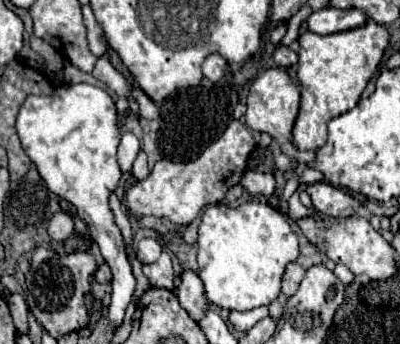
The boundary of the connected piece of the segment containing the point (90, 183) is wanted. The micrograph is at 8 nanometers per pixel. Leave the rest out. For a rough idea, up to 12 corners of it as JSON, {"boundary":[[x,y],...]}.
{"boundary":[[87,83],[29,95],[25,153],[111,267],[109,321],[135,289],[109,195],[121,179],[113,99]]}

